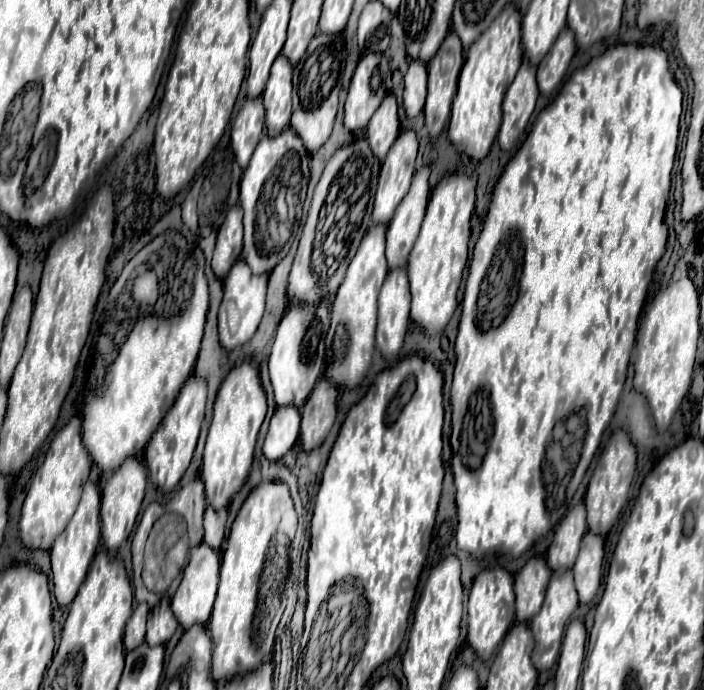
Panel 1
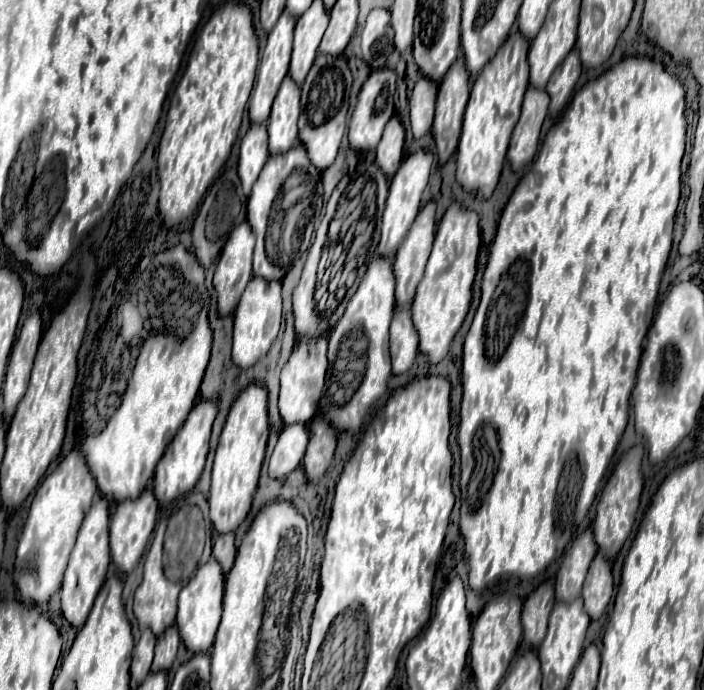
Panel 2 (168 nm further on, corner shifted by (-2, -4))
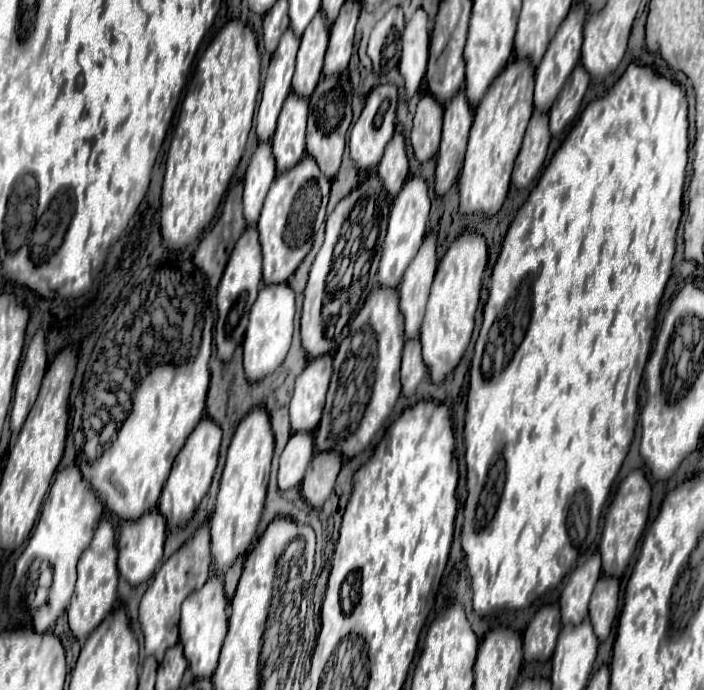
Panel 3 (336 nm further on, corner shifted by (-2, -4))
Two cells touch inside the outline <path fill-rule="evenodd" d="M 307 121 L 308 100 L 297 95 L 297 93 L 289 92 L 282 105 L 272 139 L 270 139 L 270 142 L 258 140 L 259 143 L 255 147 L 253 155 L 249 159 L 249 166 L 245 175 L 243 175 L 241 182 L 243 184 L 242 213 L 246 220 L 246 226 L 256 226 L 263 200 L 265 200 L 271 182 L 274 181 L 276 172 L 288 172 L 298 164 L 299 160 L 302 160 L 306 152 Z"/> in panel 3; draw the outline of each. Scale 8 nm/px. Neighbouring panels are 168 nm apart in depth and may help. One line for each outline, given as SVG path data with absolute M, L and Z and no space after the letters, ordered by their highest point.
M289 92L270 139L276 172L288 172L302 160L306 152L307 121L308 100Z
M258 141L241 182L243 184L242 213L246 226L256 226L263 200L276 175L276 161L273 158L270 142Z

